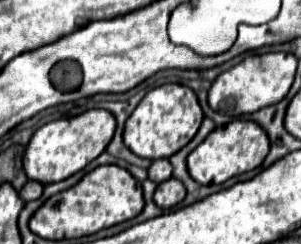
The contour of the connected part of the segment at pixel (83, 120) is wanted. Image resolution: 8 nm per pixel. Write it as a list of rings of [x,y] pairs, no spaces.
[[[90,109],[76,117],[66,117],[46,123],[32,135],[26,147],[22,159],[24,171],[28,179],[40,181],[42,185],[64,181],[70,175],[84,169],[98,155],[102,155],[106,151],[106,145],[110,143],[110,137],[114,137],[114,131],[116,131],[116,119],[106,109]]]

